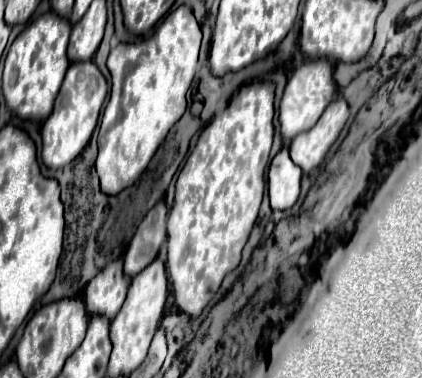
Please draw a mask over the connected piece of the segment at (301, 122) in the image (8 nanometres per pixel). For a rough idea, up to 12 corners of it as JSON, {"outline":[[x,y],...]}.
{"outline":[[329,62],[301,64],[279,104],[283,140],[313,128],[337,94]]}

